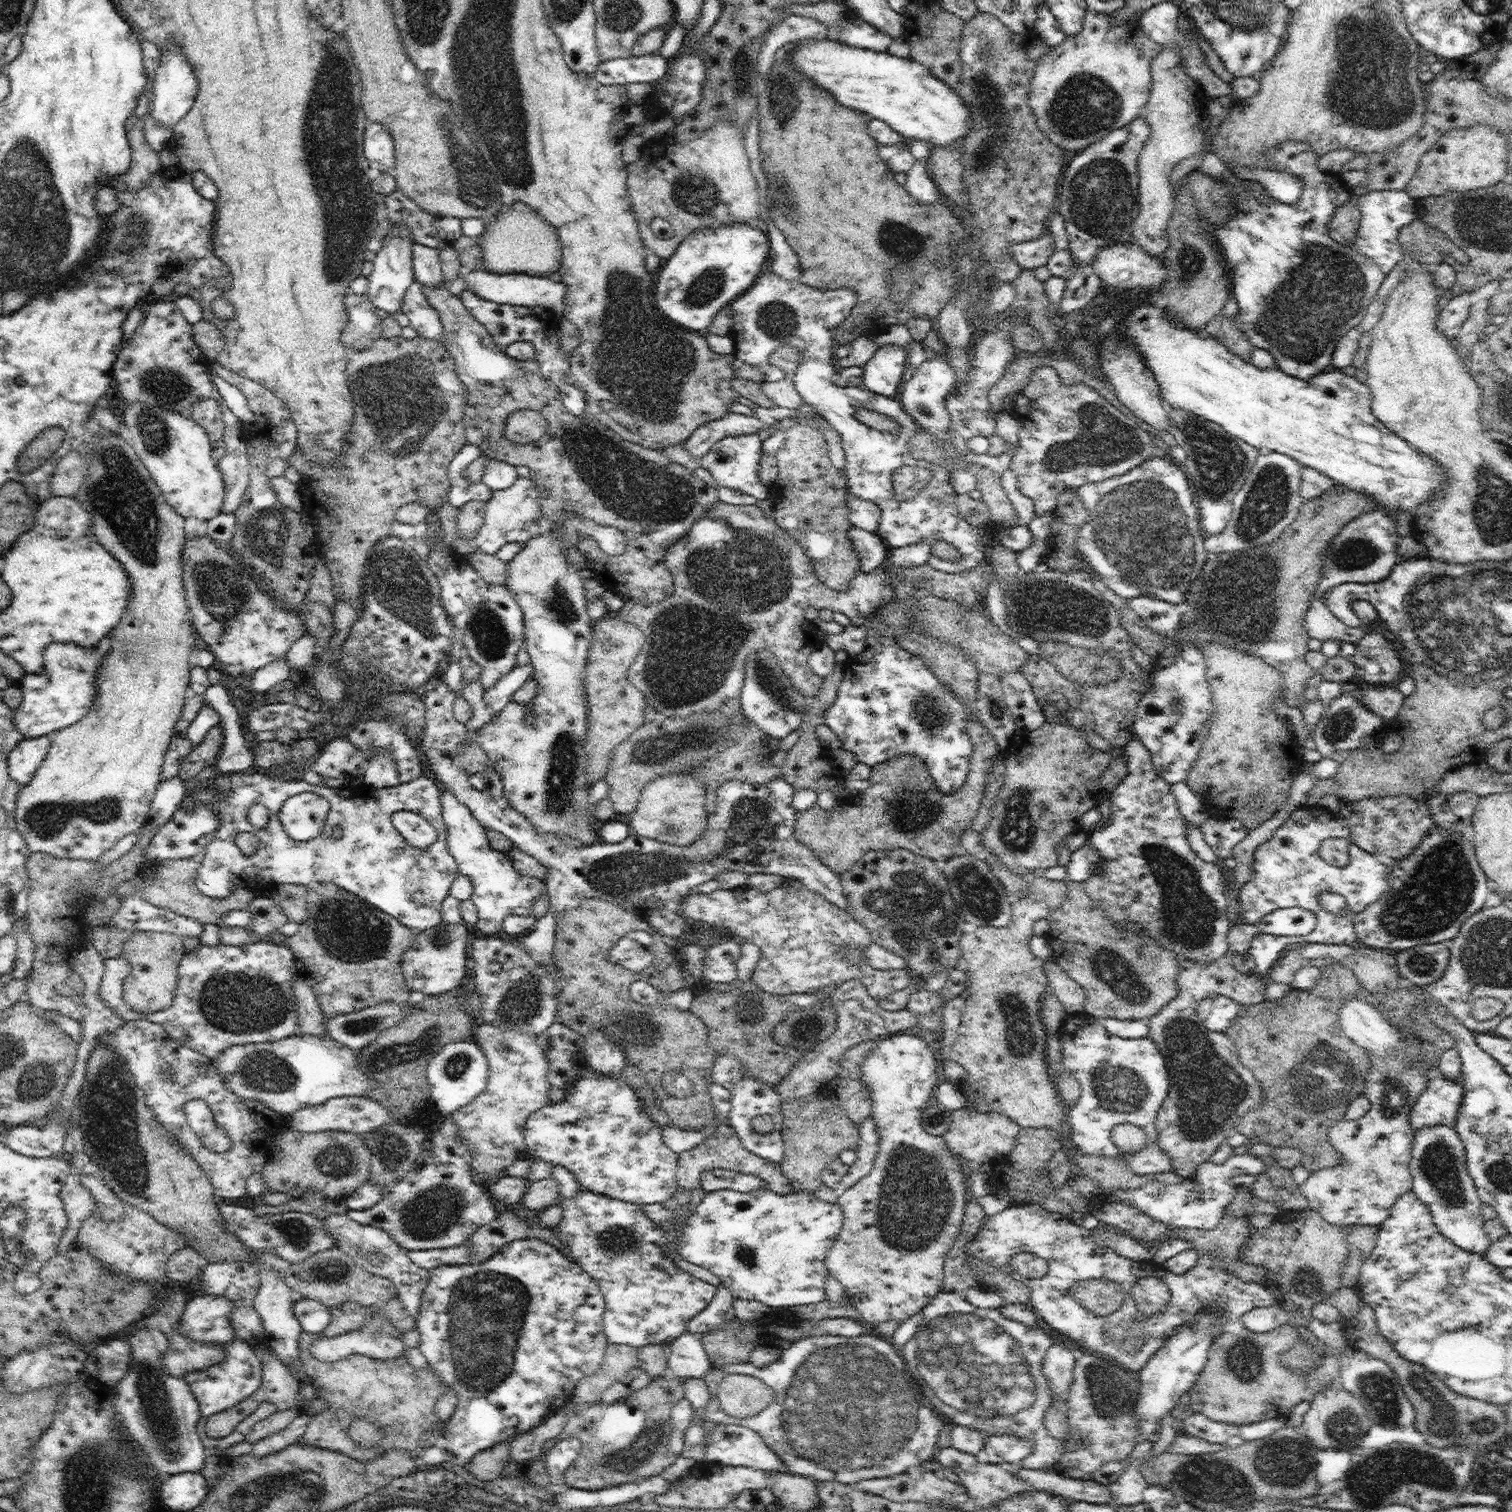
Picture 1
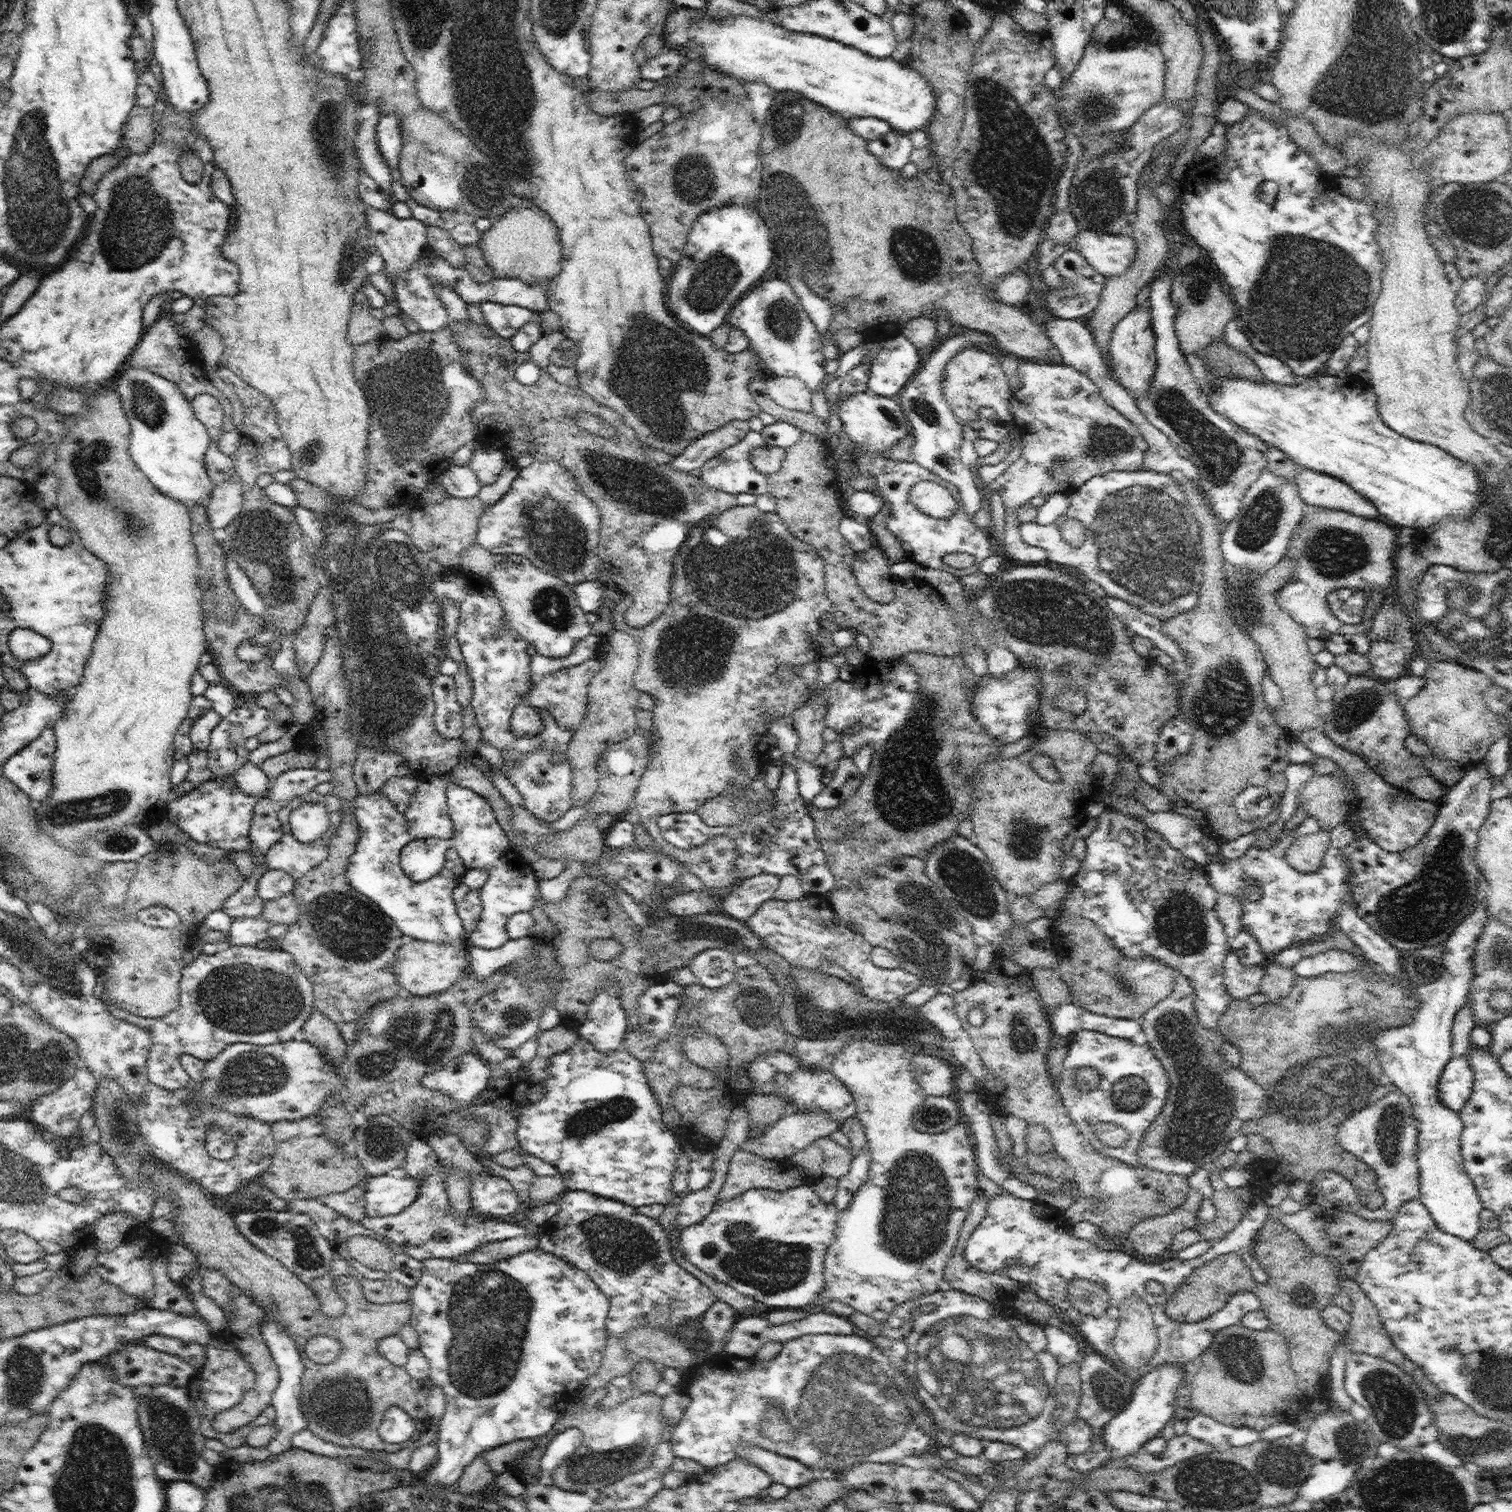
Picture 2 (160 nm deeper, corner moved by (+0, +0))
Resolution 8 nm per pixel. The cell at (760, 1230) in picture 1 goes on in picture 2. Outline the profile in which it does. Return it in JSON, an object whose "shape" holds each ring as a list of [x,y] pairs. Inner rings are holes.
{"shape":[[[800,1185],[796,1188],[786,1189],[785,1191],[758,1188],[744,1191],[742,1194],[736,1196],[736,1198],[724,1199],[719,1196],[717,1203],[713,1206],[710,1214],[703,1218],[698,1224],[693,1224],[687,1227],[679,1229],[676,1233],[678,1248],[682,1254],[686,1257],[688,1262],[692,1265],[700,1268],[702,1272],[710,1275],[712,1278],[728,1284],[732,1288],[735,1288],[740,1294],[755,1298],[758,1302],[762,1302],[770,1309],[775,1308],[799,1308],[806,1306],[807,1304],[820,1303],[819,1294],[824,1288],[824,1259],[833,1239],[833,1234],[837,1225],[837,1218],[839,1217],[839,1210],[834,1206],[833,1202],[824,1202],[815,1192],[812,1187],[807,1185]]]}

